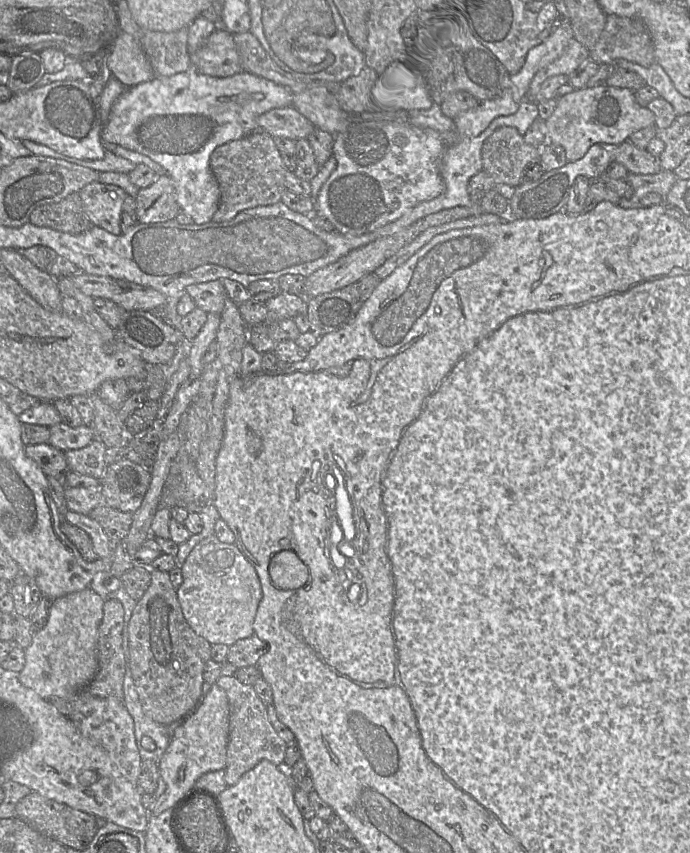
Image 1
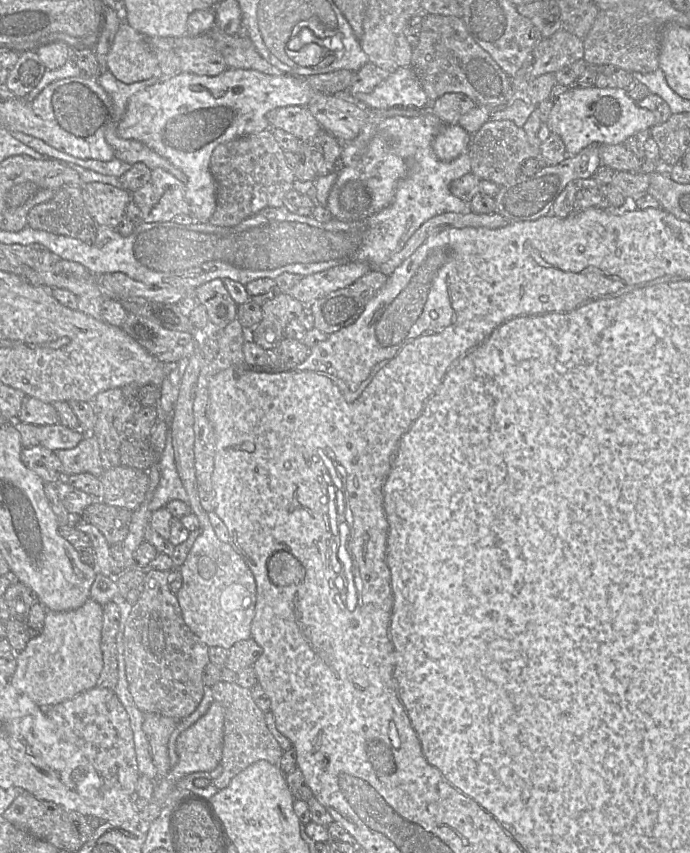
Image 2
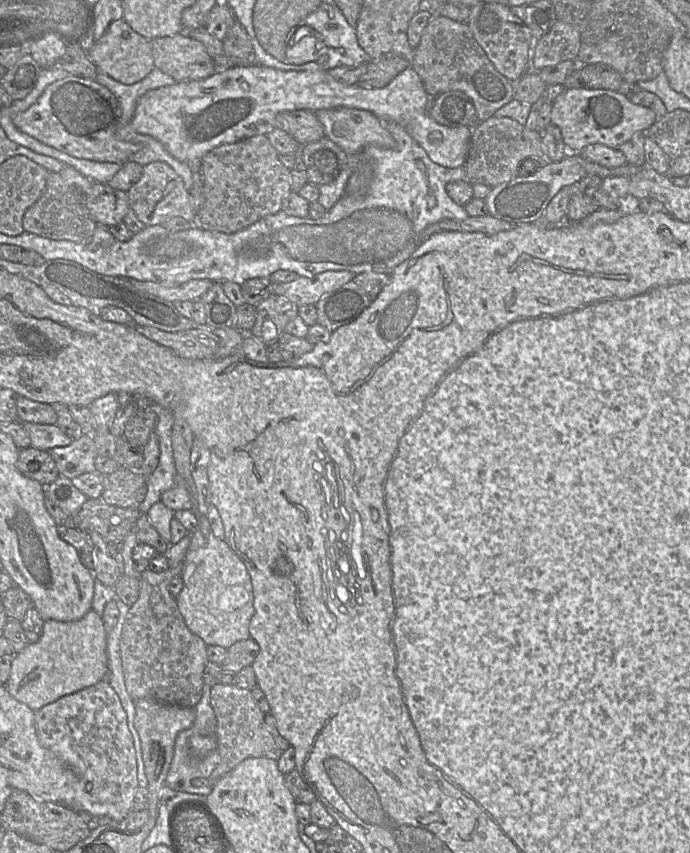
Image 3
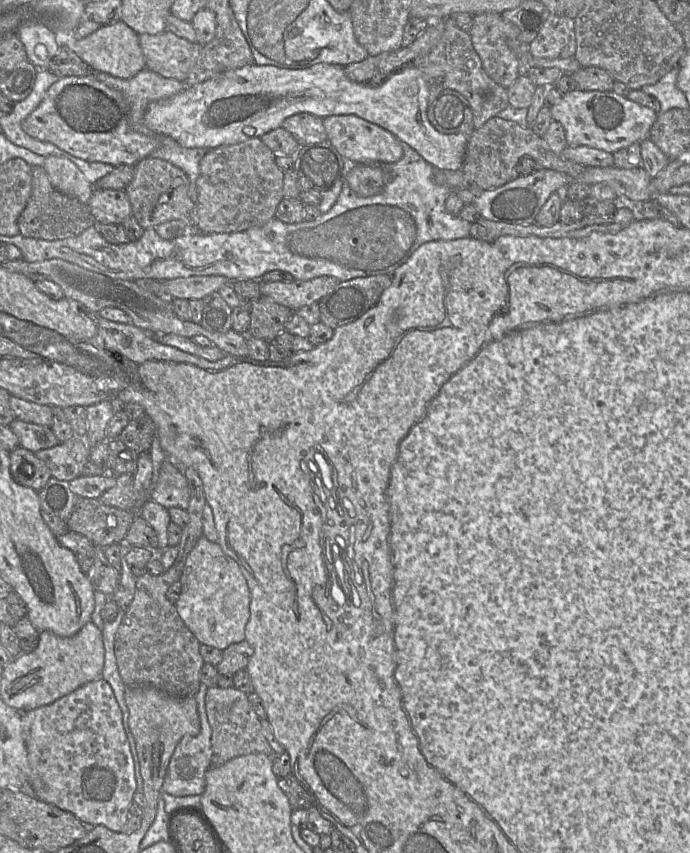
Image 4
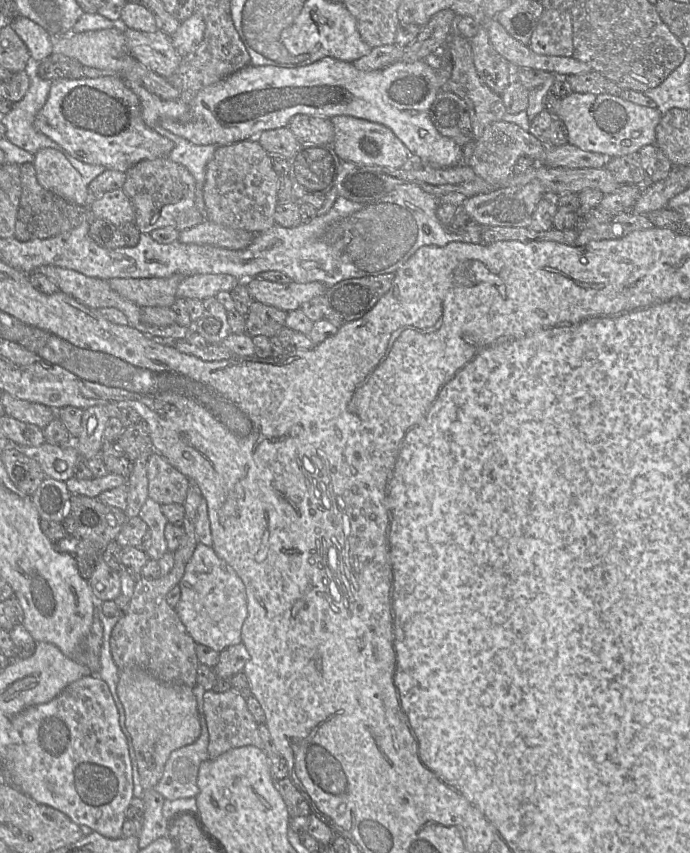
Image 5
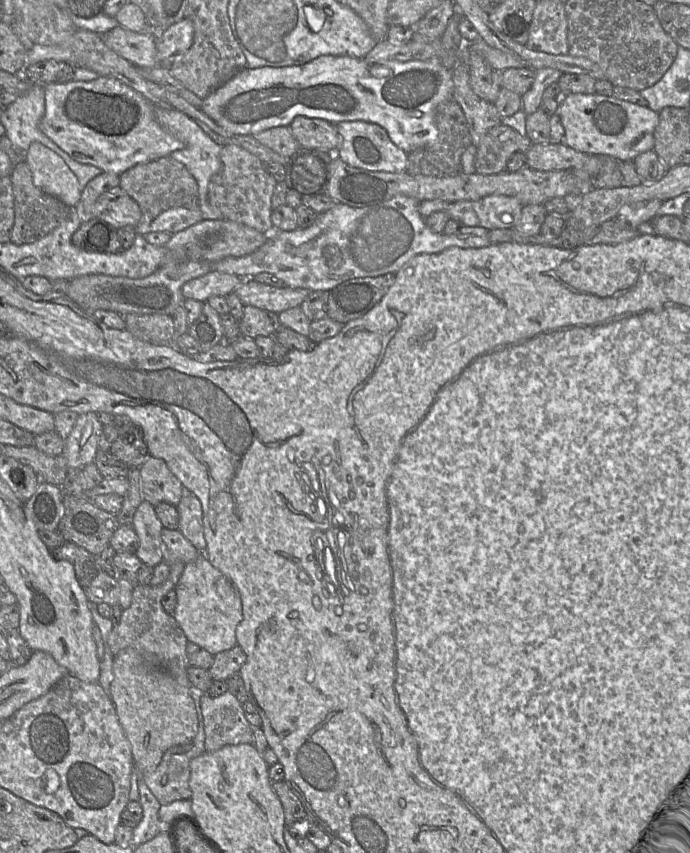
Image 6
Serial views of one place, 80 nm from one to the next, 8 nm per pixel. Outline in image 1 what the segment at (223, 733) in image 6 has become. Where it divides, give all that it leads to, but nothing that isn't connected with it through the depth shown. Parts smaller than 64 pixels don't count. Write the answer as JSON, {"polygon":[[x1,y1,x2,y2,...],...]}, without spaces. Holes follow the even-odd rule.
{"polygon":[[221,676,216,685,226,692,229,702,229,739,225,766,228,787,235,785,244,773,253,769,261,760,269,760,278,767,284,767,288,744,279,737,270,723,267,706,258,697,253,685,244,685,230,676]]}

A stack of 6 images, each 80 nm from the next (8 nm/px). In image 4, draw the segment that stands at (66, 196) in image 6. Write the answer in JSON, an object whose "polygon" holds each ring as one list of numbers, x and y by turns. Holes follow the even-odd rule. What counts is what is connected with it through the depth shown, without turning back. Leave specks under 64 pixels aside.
{"polygon":[[48,155,43,168,57,190,88,204,94,189,93,184,73,162,64,157]]}

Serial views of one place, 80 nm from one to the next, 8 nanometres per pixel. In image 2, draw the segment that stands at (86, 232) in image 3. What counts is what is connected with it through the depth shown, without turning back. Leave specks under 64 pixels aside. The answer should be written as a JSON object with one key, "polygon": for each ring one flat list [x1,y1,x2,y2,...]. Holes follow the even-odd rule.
{"polygon":[[62,186,52,199,31,208,27,225,87,244,94,242,99,226,86,209,82,188,73,186]]}

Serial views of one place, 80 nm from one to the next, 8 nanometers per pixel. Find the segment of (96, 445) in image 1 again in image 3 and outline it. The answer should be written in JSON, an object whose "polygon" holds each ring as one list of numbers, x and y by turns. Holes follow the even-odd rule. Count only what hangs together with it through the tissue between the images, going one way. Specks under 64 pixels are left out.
{"polygon":[[78,435,65,447,47,450,55,461,59,475,72,479,95,472,96,446,92,435]]}

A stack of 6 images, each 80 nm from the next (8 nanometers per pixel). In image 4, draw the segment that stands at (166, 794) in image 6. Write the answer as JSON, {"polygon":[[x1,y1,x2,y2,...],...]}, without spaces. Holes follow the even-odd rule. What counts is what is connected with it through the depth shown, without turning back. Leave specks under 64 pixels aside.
{"polygon":[[200,682,196,694,197,710,200,718,200,732,196,736,185,735,177,744,167,769,162,785,162,792,173,796,202,795,206,789,205,774,211,766,212,759,212,729,206,713,206,693,208,687]]}

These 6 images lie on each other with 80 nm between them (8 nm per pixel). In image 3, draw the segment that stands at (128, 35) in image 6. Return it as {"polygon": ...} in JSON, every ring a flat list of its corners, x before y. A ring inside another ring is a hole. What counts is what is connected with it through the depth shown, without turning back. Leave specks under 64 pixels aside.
{"polygon":[[176,34,150,42,155,67,177,82,205,79,216,72,214,60,196,39]]}

